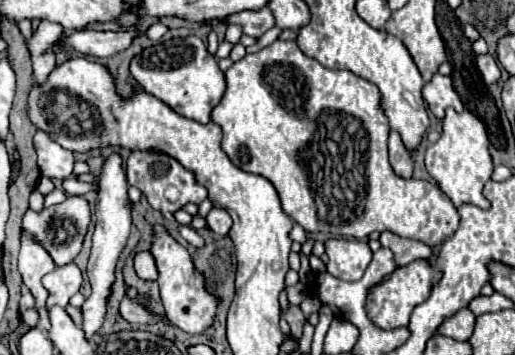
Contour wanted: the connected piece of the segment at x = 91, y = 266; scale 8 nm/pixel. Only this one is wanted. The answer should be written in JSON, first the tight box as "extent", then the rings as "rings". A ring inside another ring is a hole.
{"extent":[82,155,130,337],"rings":[[[112,155],[110,159],[104,161],[102,167],[102,175],[100,175],[100,191],[96,197],[96,231],[92,237],[92,255],[88,261],[88,279],[92,285],[92,295],[86,299],[86,303],[82,305],[82,315],[84,315],[84,323],[82,329],[86,333],[86,337],[92,337],[104,319],[106,313],[106,297],[110,293],[110,285],[114,281],[114,267],[116,267],[116,259],[118,253],[124,249],[128,233],[130,233],[130,207],[128,207],[128,183],[126,183],[126,175],[122,169],[122,159],[118,155]]]}

